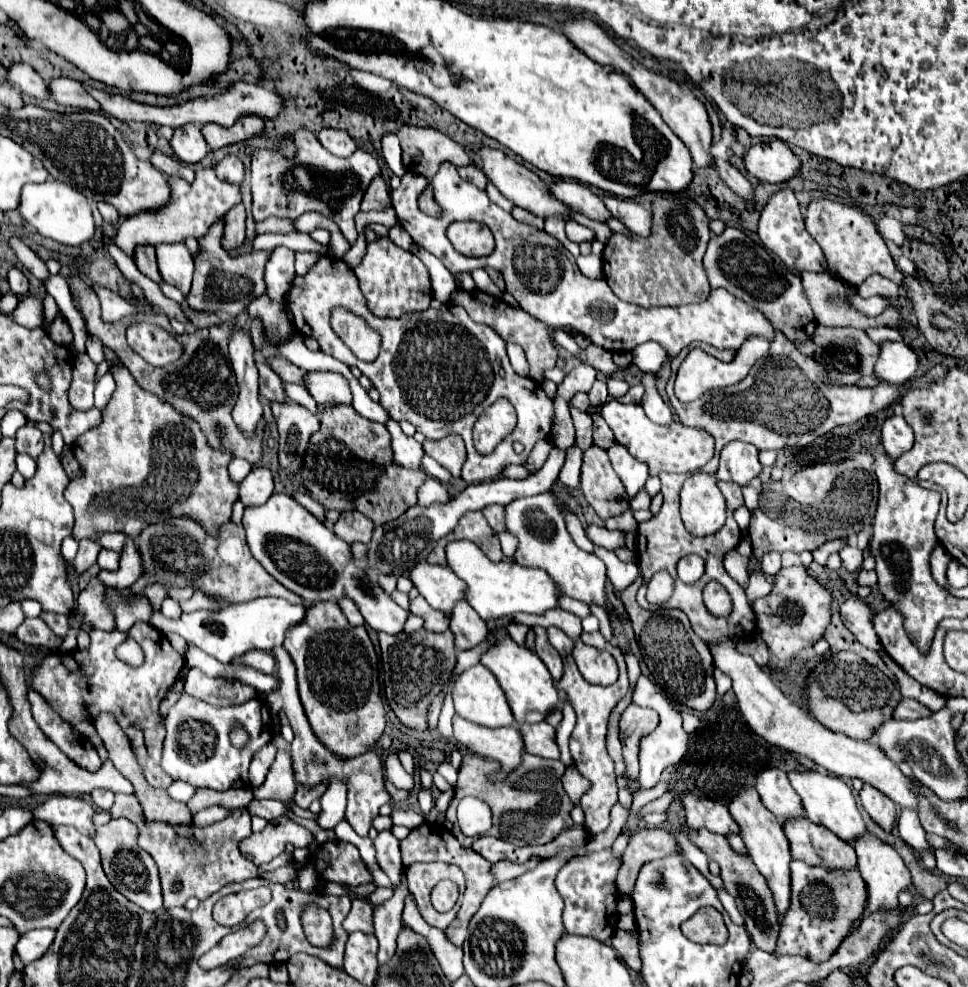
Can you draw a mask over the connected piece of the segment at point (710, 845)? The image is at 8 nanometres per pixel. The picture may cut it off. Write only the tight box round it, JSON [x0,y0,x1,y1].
[676,824,780,952]

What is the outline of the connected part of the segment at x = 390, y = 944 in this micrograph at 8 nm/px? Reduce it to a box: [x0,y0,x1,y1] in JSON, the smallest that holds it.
[374,872,408,964]

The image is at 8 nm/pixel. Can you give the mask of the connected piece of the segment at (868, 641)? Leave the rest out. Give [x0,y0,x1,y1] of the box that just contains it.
[840,596,882,650]

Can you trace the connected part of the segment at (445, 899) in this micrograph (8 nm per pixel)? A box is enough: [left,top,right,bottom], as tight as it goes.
[432,880,458,912]

